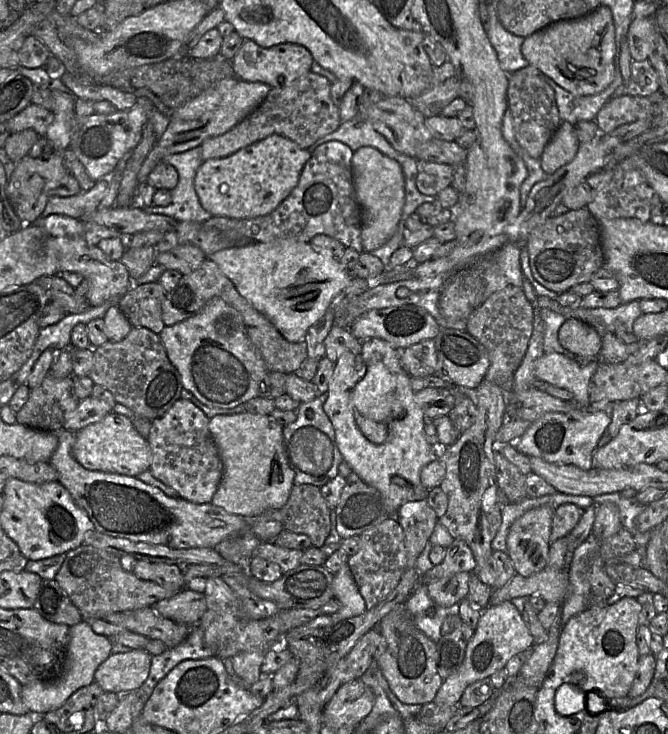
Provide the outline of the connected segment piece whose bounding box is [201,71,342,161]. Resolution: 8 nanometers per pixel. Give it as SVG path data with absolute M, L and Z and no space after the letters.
M309 72L301 79L288 86L272 88L265 100L246 118L224 134L210 137L201 143L202 161L229 156L238 150L250 146L270 135L282 135L301 148L309 148L323 136L334 132L341 124L339 106L335 105L330 94L331 84L324 76Z

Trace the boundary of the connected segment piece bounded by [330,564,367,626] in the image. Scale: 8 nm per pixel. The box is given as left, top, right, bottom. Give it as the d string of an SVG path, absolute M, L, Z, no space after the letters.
M345 564L334 574L332 589L334 598L341 605L336 613L330 615L333 626L347 618L358 616L367 610L365 600L359 592L348 564Z

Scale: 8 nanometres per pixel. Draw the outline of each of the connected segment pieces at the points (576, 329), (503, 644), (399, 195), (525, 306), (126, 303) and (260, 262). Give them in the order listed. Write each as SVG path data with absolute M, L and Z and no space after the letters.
M577 318L567 319L558 334L560 344L581 356L596 357L602 348L602 337L591 325Z
M512 601L489 605L483 609L475 633L467 645L463 664L457 672L444 679L434 702L444 706L459 705L459 701L469 685L491 677L498 670L505 668L512 657L534 645L534 639L523 616Z
M366 146L353 153L352 177L362 214L362 248L370 253L386 244L396 231L405 203L404 174L396 160Z
M506 286L490 295L467 319L466 331L474 336L488 351L490 366L485 379L504 391L511 391L514 374L522 363L534 328L534 308L523 287Z
M159 282L133 285L117 305L133 327L146 328L159 335L166 326L162 320L166 294Z
M274 239L223 249L208 259L232 281L239 294L266 316L282 336L292 343L305 341L309 328L324 315L332 300L344 291L355 277L341 266L339 259L317 250L309 242L294 239Z

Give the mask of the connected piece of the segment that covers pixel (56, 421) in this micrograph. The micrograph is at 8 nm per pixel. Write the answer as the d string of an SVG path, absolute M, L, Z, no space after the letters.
M49 373L39 386L31 389L29 399L16 414L16 422L40 431L62 430L67 414L71 413L80 402L74 394L73 382L74 376L72 375L55 378Z

